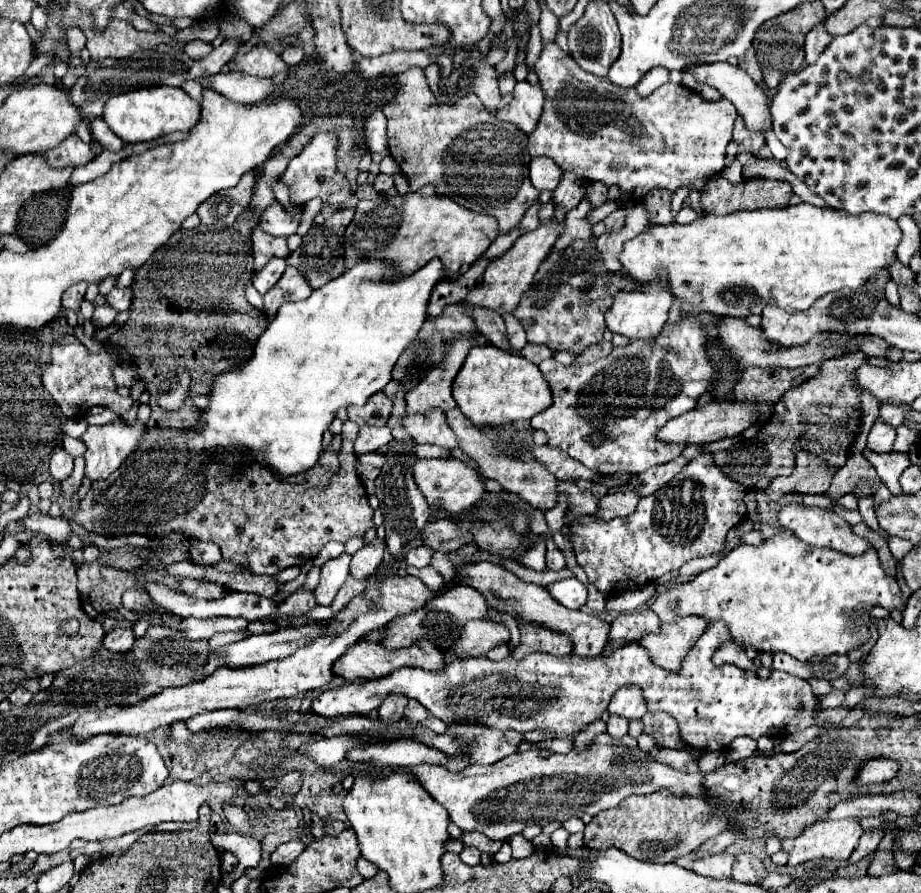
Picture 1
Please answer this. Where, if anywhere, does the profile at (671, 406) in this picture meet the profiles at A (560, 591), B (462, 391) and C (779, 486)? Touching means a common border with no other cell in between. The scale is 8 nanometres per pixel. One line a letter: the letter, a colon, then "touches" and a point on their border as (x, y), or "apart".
A: apart
B: touches (550, 391)
C: apart

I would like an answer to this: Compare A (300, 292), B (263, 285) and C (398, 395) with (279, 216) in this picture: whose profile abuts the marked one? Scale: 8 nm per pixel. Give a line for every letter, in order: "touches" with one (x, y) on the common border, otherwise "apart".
A: apart
B: apart
C: apart

